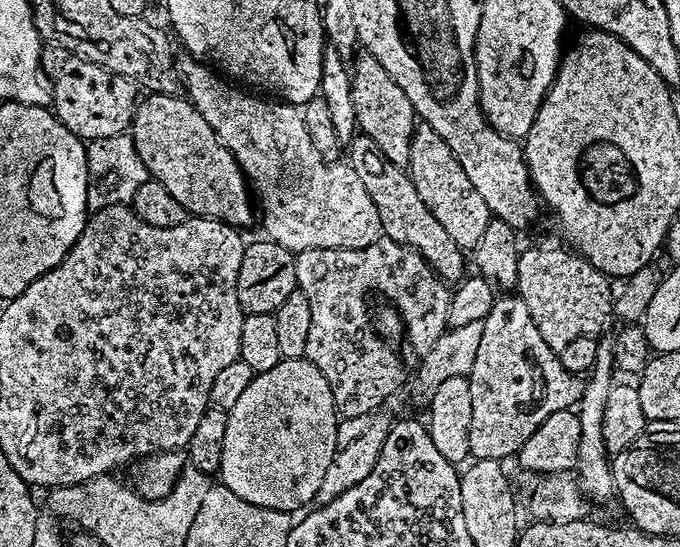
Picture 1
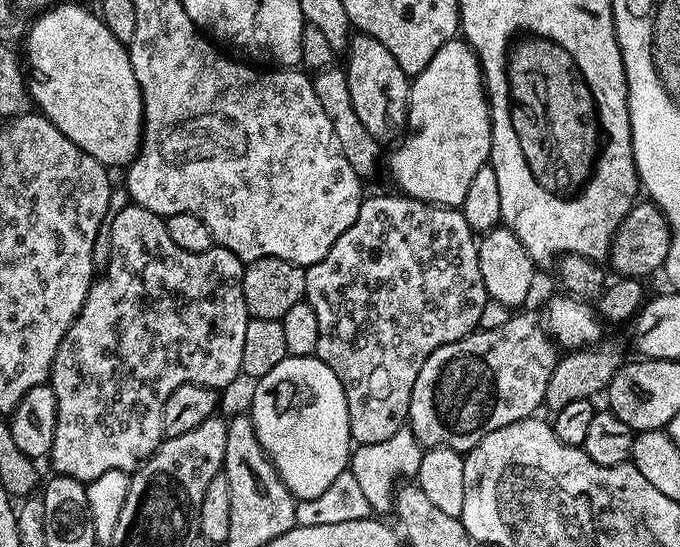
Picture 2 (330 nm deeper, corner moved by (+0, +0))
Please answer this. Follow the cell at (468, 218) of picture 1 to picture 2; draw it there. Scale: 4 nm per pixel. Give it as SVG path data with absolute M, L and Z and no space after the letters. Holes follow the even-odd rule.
M353 35L348 41L347 56L348 64L346 63L344 73L346 74L346 86L350 86L350 102L354 106L354 114L358 114L362 126L366 126L366 130L370 130L370 134L376 140L387 142L387 140L393 139L392 141L395 141L408 122L410 77L404 73L402 66L398 66L394 54L390 54L390 50L386 50L386 46L382 46L382 42L378 42L378 38L373 36Z

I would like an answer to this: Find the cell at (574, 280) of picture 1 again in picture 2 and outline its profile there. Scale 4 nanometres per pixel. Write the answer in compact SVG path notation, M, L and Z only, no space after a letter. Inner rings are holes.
M520 310L509 315L508 321L494 330L480 328L475 332L471 332L469 336L463 336L461 340L444 344L438 350L434 350L434 354L430 354L430 358L426 358L426 362L422 362L422 370L418 370L418 378L414 382L414 390L410 394L407 418L412 433L418 437L421 445L428 448L452 448L456 452L467 454L474 446L478 446L478 442L482 442L482 438L486 438L486 434L490 434L494 430L502 430L502 426L510 426L510 422L529 419L535 413L532 411L536 407L539 409L543 405L546 386L550 383L550 374L554 374L554 366L558 359L558 348L552 337L548 335L541 317L539 320L534 313L524 311L528 310Z

